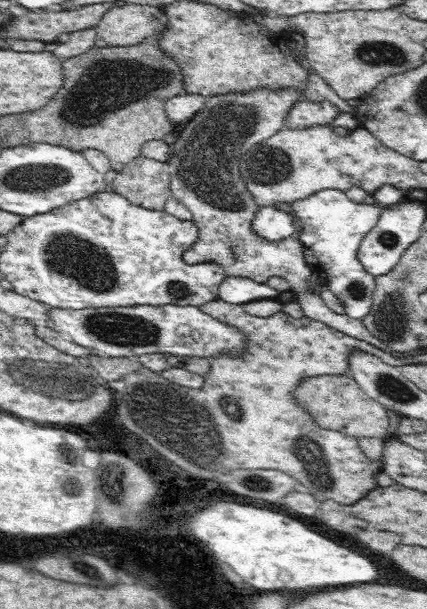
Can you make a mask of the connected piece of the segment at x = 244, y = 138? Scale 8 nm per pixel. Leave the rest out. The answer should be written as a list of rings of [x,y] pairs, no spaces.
[[[261,87],[255,91],[214,95],[207,97],[201,111],[197,111],[197,114],[187,122],[183,132],[179,134],[177,142],[171,145],[170,157],[167,160],[171,196],[189,209],[191,220],[193,224],[197,225],[198,230],[197,242],[185,251],[184,261],[189,264],[213,263],[221,265],[221,268],[225,269],[225,276],[251,278],[257,284],[270,283],[271,278],[280,276],[288,282],[290,290],[296,294],[296,301],[301,304],[307,318],[321,321],[327,326],[347,334],[347,336],[358,338],[395,355],[394,351],[385,345],[385,342],[377,340],[366,329],[362,321],[346,314],[341,315],[333,312],[323,303],[320,294],[309,292],[309,276],[314,272],[305,260],[304,248],[300,239],[289,236],[289,238],[283,238],[279,242],[269,242],[261,238],[252,228],[252,222],[256,220],[260,208],[251,193],[247,191],[246,184],[239,173],[241,155],[255,146],[259,146],[284,128],[284,122],[288,119],[289,113],[292,112],[293,106],[303,100],[304,96],[297,91],[297,88],[269,89]]]

